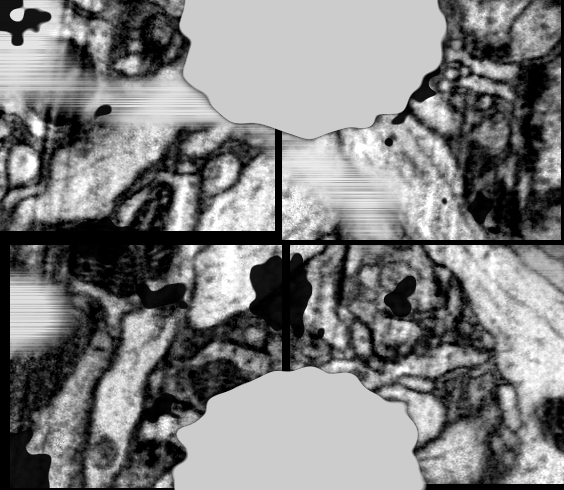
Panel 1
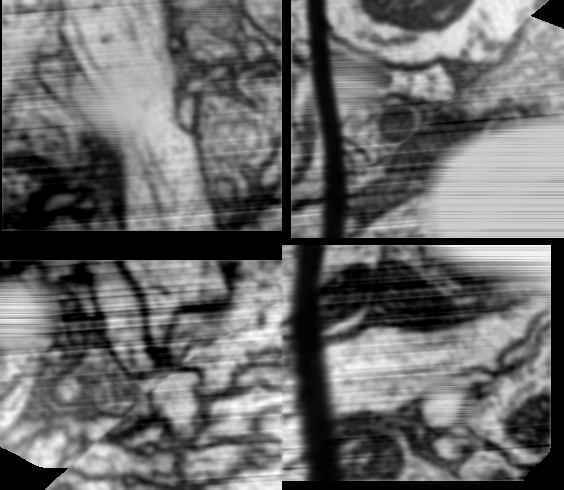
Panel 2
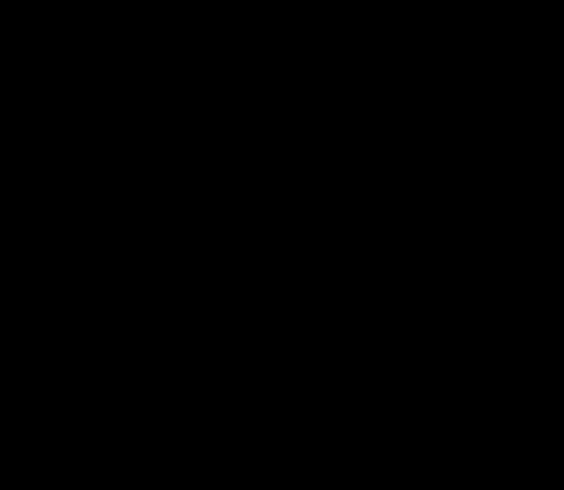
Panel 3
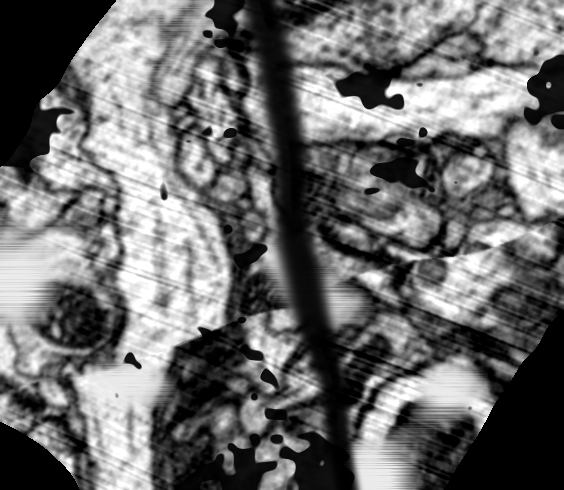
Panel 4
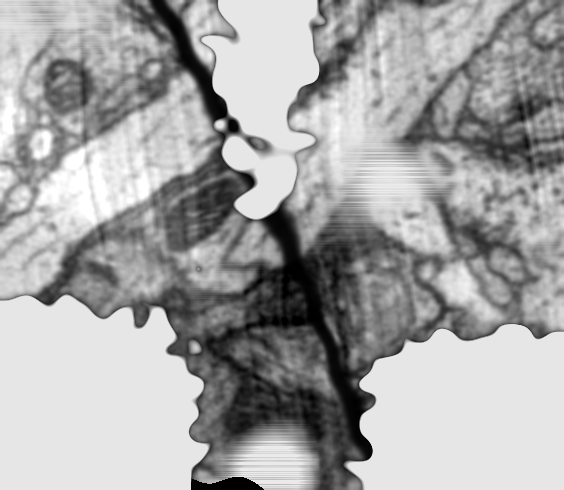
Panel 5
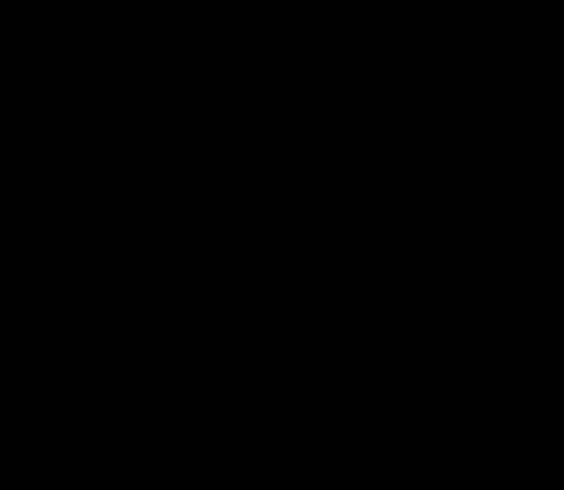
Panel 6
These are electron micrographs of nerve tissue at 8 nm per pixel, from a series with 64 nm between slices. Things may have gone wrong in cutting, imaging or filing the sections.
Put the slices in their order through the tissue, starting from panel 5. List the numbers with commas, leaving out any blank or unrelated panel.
5, 4, 2, 1

